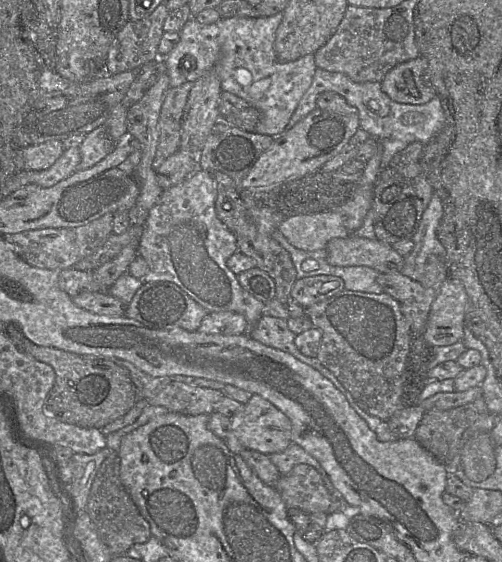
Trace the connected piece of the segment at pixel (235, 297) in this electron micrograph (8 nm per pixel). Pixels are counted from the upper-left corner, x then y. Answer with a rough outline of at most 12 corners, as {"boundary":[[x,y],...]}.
{"boundary":[[197,169],[149,212],[145,282],[179,286],[208,312],[266,305],[227,260],[237,237],[217,217],[214,176]]}

